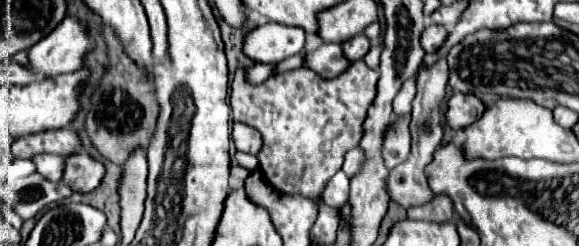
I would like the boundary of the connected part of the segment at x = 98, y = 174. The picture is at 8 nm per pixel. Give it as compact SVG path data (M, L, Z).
M80 151L66 159L64 169L64 183L78 193L90 193L96 187L100 187L102 179L106 175L106 167L102 161L90 157L88 153Z

